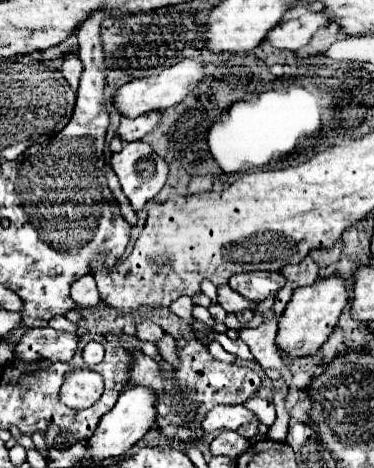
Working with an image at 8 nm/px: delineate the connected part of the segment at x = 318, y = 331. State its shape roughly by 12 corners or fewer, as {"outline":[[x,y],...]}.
{"outline":[[346,280],[298,288],[278,318],[276,346],[312,356],[348,302]]}

